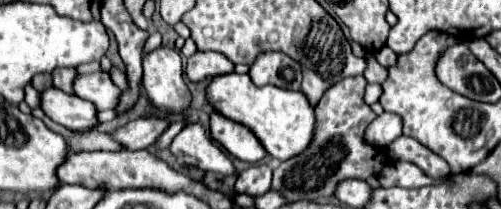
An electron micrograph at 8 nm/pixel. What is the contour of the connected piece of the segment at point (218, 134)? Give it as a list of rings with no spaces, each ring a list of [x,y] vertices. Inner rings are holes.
[[[220,114],[210,116],[210,134],[214,140],[218,140],[232,156],[236,156],[242,162],[260,162],[268,156],[264,146],[258,142],[258,138],[250,132],[250,128],[230,122],[228,118],[222,118]]]

